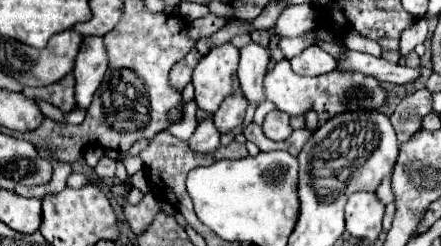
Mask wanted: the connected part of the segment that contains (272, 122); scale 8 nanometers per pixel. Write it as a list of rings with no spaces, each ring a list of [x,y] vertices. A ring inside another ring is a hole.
[[[272,111],[268,113],[268,117],[264,119],[262,123],[262,129],[264,129],[264,135],[272,141],[284,141],[292,135],[292,127],[290,127],[290,119],[284,111]]]

